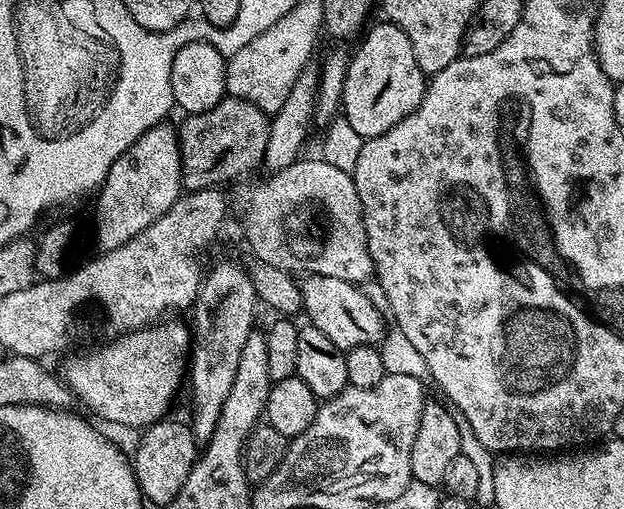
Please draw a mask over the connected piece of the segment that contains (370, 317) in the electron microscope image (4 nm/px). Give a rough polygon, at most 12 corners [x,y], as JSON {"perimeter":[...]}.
{"perimeter":[[300,280],[308,322],[344,351],[380,344],[382,312],[358,284]]}

